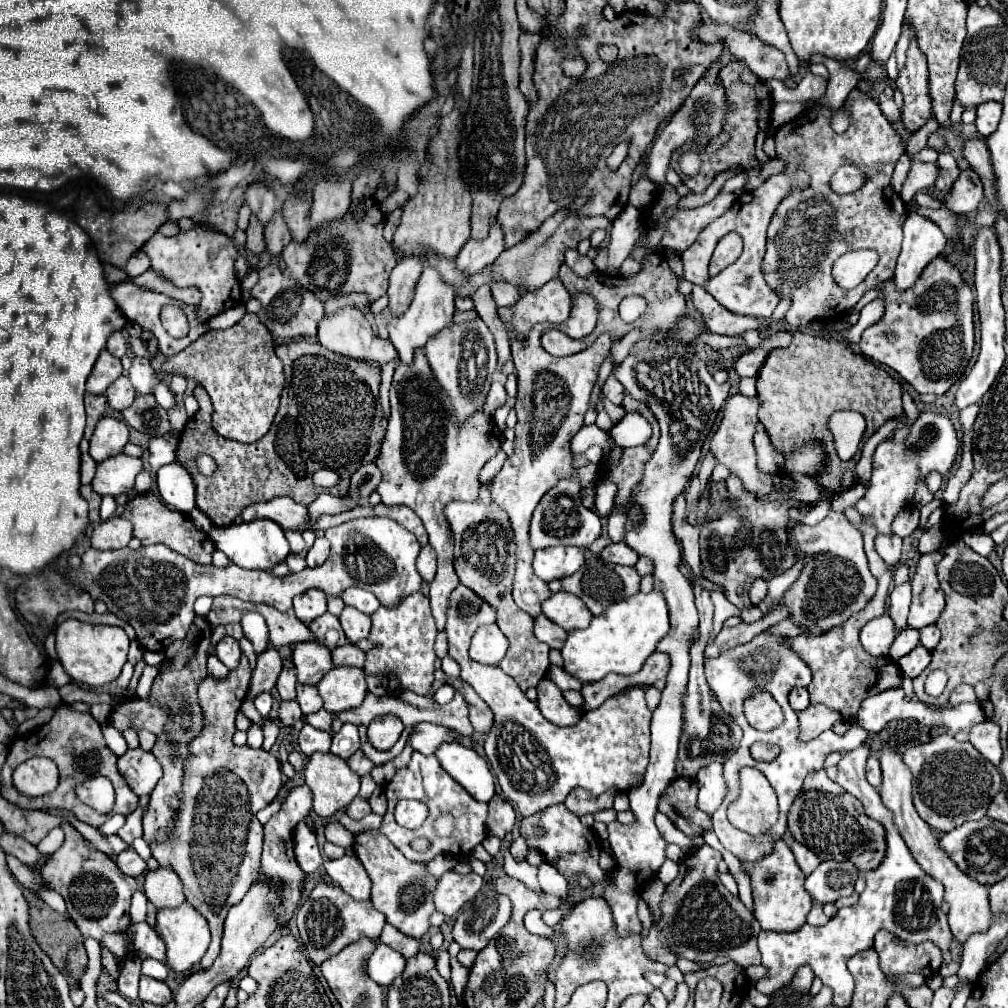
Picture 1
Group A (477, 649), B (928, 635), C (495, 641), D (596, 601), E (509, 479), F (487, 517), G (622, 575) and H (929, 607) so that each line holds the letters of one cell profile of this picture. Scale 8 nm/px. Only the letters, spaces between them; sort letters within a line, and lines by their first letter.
A C
B
D G
E
F
H

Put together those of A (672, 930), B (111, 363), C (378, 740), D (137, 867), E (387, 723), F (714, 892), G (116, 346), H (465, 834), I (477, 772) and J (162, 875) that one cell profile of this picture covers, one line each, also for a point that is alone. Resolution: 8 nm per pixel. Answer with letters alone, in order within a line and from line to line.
A F
B
C E
D
G
H
I
J

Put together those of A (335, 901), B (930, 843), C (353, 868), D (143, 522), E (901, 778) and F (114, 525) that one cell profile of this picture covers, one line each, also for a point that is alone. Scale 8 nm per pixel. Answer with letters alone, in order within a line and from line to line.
A
B E
C
D
F

